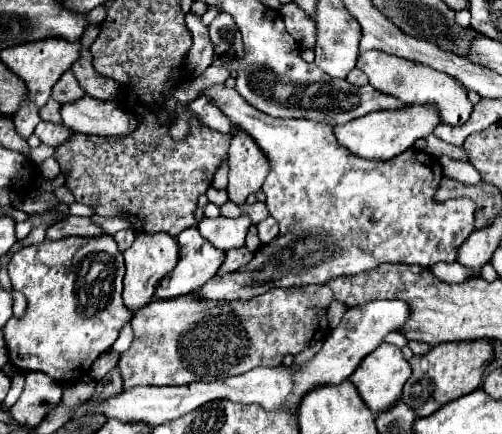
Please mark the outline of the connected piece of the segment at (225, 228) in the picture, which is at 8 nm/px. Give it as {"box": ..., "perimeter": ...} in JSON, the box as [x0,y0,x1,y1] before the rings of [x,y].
{"box":[199,214,251,250],"perimeter":[[[241,214],[239,218],[203,218],[199,222],[199,232],[205,240],[209,240],[215,248],[231,250],[245,246],[245,236],[251,228],[249,216]]]}

